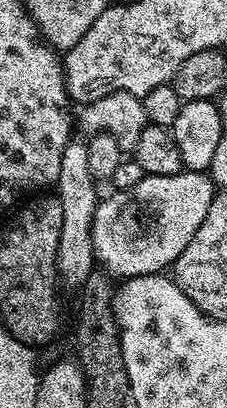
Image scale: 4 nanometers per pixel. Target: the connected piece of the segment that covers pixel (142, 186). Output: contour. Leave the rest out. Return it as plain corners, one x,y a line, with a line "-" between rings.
187,169
175,175
145,174
141,182
100,199
91,227
96,263
117,280
158,275
174,265
208,214
203,208
203,180
208,176

